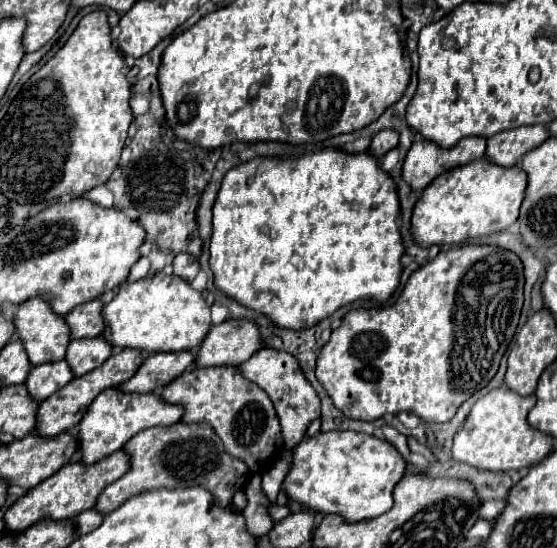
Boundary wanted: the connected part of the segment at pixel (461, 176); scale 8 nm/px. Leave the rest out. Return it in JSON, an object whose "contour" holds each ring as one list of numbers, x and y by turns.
{"contour":[[486,158,470,162,460,168,452,168,442,172,418,198,412,218,410,218,410,234,418,246,430,248,434,244,438,246,460,246,470,242,472,238,488,236,494,232,504,232,510,224,518,218,518,206,522,202,522,194,526,190,526,174,518,168,502,168,496,164,490,164]]}

